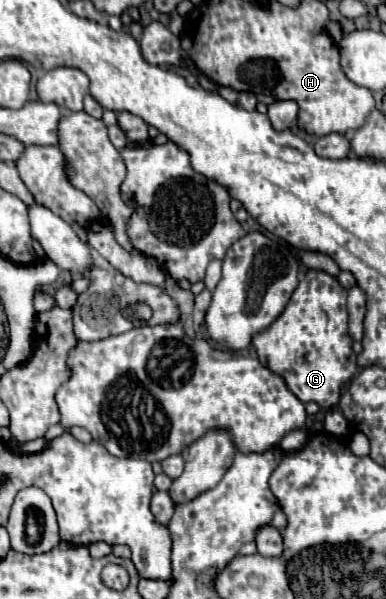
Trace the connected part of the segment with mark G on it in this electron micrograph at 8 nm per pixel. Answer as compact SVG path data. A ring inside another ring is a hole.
M308 271L284 313L266 331L254 335L252 347L266 359L272 371L284 377L288 389L302 403L314 401L324 409L336 407L342 389L358 369L352 337L348 335L346 289L324 271Z

